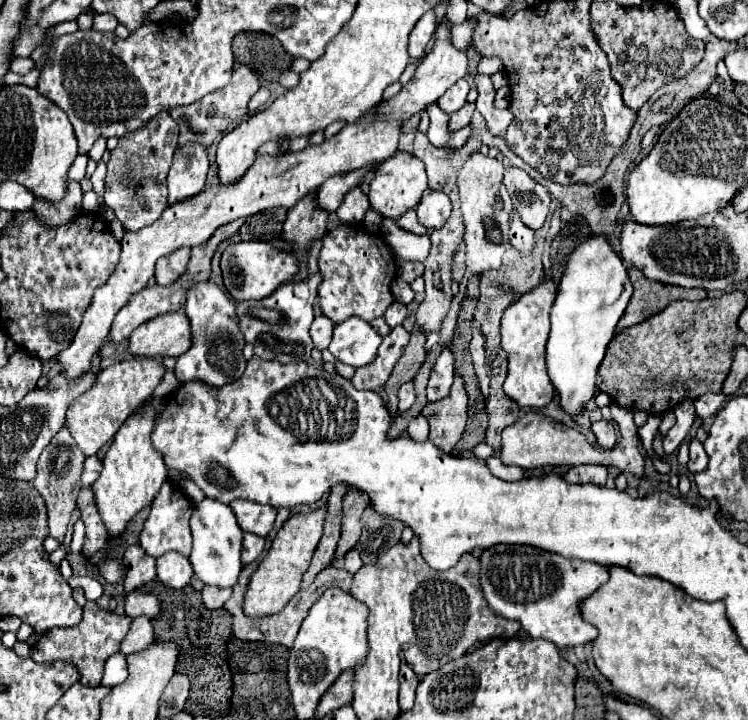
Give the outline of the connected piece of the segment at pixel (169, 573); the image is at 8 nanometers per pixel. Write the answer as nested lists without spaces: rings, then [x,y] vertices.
[[[169,552],[157,558],[157,578],[169,588],[183,588],[189,584],[193,568],[187,556],[179,552]]]

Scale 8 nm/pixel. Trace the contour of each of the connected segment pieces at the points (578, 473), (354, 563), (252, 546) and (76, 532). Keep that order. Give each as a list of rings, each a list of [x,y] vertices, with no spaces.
[[[587,464],[587,466],[573,466],[567,474],[565,480],[571,484],[595,484],[595,486],[605,486],[607,482],[607,468],[599,464]]]
[[[353,548],[347,556],[345,556],[345,564],[343,564],[343,568],[349,572],[349,574],[355,574],[359,568],[361,568],[361,558],[359,558],[359,554],[357,554],[357,548]]]
[[[245,534],[243,536],[243,550],[241,550],[243,566],[251,564],[263,552],[263,546],[265,546],[265,538],[253,536],[253,534]]]
[[[75,522],[75,526],[73,526],[73,536],[71,536],[71,546],[69,546],[69,550],[71,550],[73,554],[79,554],[79,552],[81,552],[83,538],[85,538],[83,522]]]

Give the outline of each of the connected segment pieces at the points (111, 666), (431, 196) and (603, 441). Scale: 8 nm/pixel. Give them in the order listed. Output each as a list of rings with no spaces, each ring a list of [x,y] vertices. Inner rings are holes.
[[[117,652],[105,662],[105,674],[103,674],[103,686],[117,686],[127,680],[127,656]]]
[[[425,192],[419,206],[417,206],[417,218],[427,230],[441,228],[451,214],[449,198],[443,192]]]
[[[599,420],[599,422],[593,422],[593,434],[597,438],[597,444],[605,450],[613,448],[617,444],[617,428],[613,422],[607,422],[607,420]]]

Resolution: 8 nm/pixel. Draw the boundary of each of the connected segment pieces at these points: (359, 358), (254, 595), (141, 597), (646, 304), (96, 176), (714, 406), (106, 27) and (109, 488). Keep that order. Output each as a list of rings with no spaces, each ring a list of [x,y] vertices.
[[[353,316],[335,326],[329,350],[339,362],[359,368],[371,364],[377,358],[379,344],[381,336],[373,330],[373,326]]]
[[[325,506],[311,514],[295,514],[283,524],[283,528],[277,532],[271,544],[271,550],[267,552],[263,562],[257,566],[257,570],[249,578],[249,586],[247,586],[245,602],[243,602],[245,616],[263,618],[263,616],[277,614],[299,592],[301,576],[309,568],[313,552],[319,544],[323,520],[325,520]]]
[[[131,592],[125,598],[125,614],[129,618],[139,618],[139,616],[147,616],[151,620],[155,620],[161,612],[161,604],[153,594],[143,594],[143,592]]]
[[[633,266],[627,268],[627,274],[635,290],[625,314],[621,316],[615,328],[617,332],[647,320],[649,316],[661,312],[663,308],[667,308],[667,304],[675,300],[703,300],[707,296],[707,292],[701,288],[681,288],[681,286],[667,286],[661,282],[653,282]]]
[[[100,160],[97,162],[97,168],[95,172],[90,177],[92,188],[96,192],[98,197],[98,202],[103,206],[104,202],[104,186],[105,186],[105,176],[106,176],[107,167],[106,164]]]
[[[705,394],[705,396],[701,396],[701,398],[695,400],[695,410],[697,410],[699,418],[715,416],[715,412],[723,406],[725,400],[727,400],[725,394]]]
[[[95,14],[93,28],[99,32],[113,32],[117,28],[117,18],[113,14]]]
[[[151,402],[137,410],[137,414],[129,416],[119,432],[115,434],[105,458],[103,458],[103,470],[93,484],[95,490],[95,502],[101,518],[105,520],[105,526],[109,530],[109,536],[119,536],[125,532],[129,520],[137,516],[145,506],[149,506],[159,492],[161,484],[167,480],[167,466],[163,462],[163,456],[159,450],[151,444],[151,434],[155,430],[155,422],[159,414],[163,412],[165,402]]]

